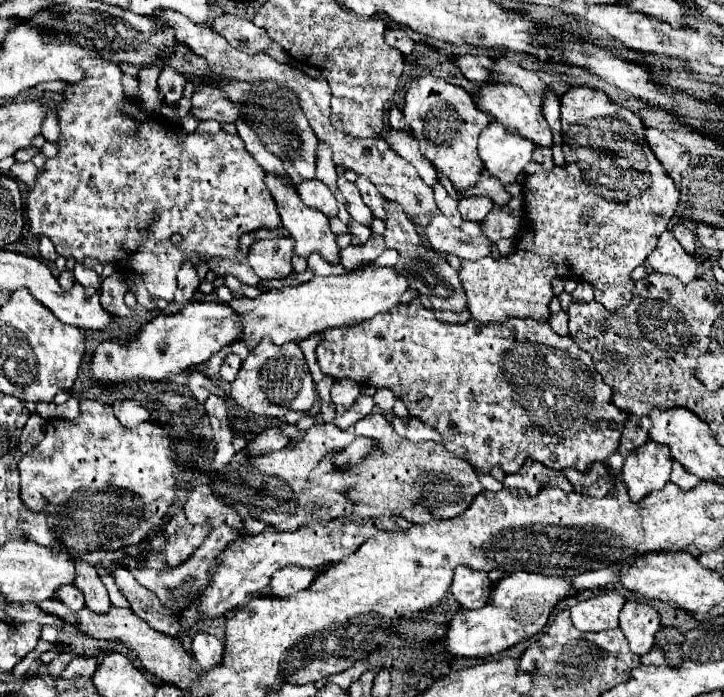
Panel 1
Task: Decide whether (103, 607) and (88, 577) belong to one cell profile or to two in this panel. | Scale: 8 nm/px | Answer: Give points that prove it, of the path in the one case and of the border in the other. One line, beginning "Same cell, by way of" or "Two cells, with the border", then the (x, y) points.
Same cell, by way of (101, 599)

